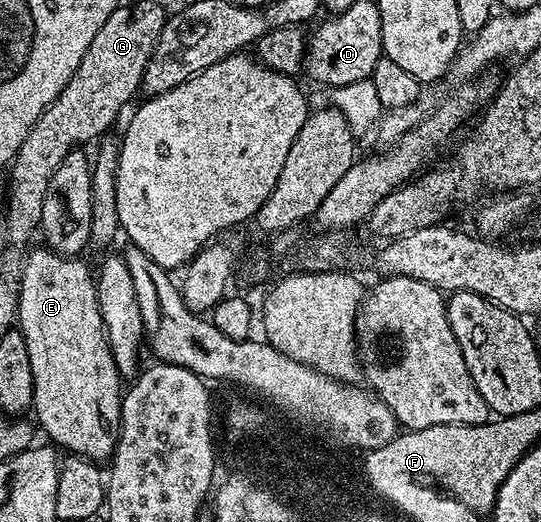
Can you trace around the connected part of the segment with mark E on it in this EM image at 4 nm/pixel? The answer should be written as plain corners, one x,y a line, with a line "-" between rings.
41,248
42,250
34,250
31,249
29,253
25,255
26,263
22,266
22,274
20,270
20,285
18,287
18,316
16,319
16,326
17,329
21,330
22,334
26,338
26,343
28,344
28,360
32,364
32,376
34,377
34,405
32,407
32,414
35,414
38,417
37,425
40,427
42,425
42,430
44,433
47,434
49,441
53,443
55,447
61,448
63,451
69,452
71,455
74,456
81,456
85,459
89,460
99,460
98,458
103,458
103,460
109,459
111,455
114,453
114,446
118,442
118,425
122,423
122,395
124,390
124,382
123,379
119,378
118,376
118,369
116,368
116,364
112,360
112,352
110,351
110,345
108,344
108,340
106,339
106,329
102,326
102,321
100,320
100,308
98,307
98,301
96,300
96,288
94,287
96,278
95,275
92,273
91,267
90,270
88,267
85,266
84,263
81,261
83,260
81,257
78,256
67,256
64,254
58,254
56,251
49,249
49,248

